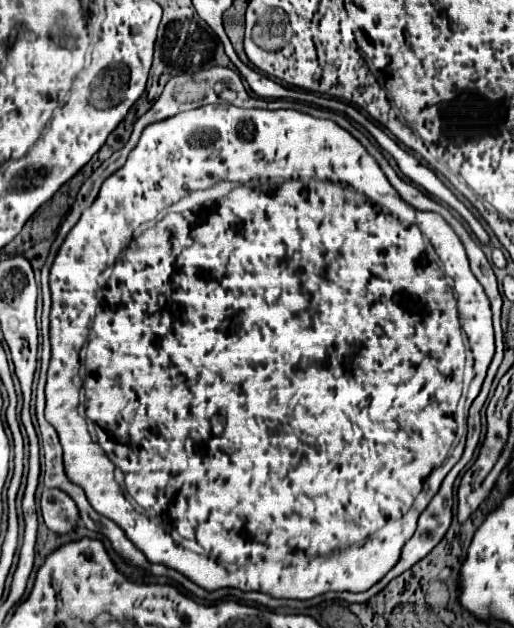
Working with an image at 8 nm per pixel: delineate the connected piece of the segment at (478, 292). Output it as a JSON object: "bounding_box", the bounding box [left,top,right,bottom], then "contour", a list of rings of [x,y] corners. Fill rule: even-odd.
{"bounding_box":[45,105,495,599],"contour":[[[203,105],[193,111],[177,113],[177,115],[169,117],[169,121],[159,121],[159,123],[145,127],[145,131],[143,131],[137,147],[131,151],[127,163],[119,171],[115,171],[111,177],[105,179],[105,183],[101,185],[101,191],[97,195],[97,201],[93,201],[93,205],[89,209],[85,209],[79,223],[65,237],[65,241],[63,241],[63,245],[61,245],[61,249],[59,249],[50,268],[49,287],[52,300],[49,327],[51,358],[49,373],[47,373],[47,387],[45,387],[45,395],[47,395],[45,419],[55,427],[59,441],[63,445],[63,461],[65,461],[67,477],[73,483],[77,483],[79,487],[83,487],[89,503],[93,505],[93,509],[97,513],[101,513],[101,515],[113,519],[117,525],[121,525],[125,535],[147,555],[147,559],[151,563],[163,563],[171,569],[177,569],[179,573],[187,575],[191,581],[195,581],[197,585],[201,585],[209,591],[219,589],[219,587],[239,587],[243,591],[263,591],[263,593],[269,593],[273,597],[283,597],[283,599],[311,599],[311,597],[317,597],[325,591],[367,591],[371,585],[375,585],[397,563],[401,547],[405,545],[405,541],[409,539],[409,535],[417,527],[417,517],[421,515],[421,511],[436,495],[443,479],[459,461],[464,451],[467,426],[457,426],[455,419],[453,419],[457,401],[461,397],[463,367],[465,367],[465,345],[463,345],[461,331],[465,331],[469,345],[473,345],[471,353],[473,353],[474,359],[474,378],[468,389],[465,407],[470,407],[479,394],[491,359],[493,359],[493,353],[495,353],[489,299],[469,269],[469,261],[465,257],[465,249],[463,249],[459,237],[451,231],[451,227],[443,221],[443,217],[429,211],[418,211],[411,205],[409,206],[408,203],[406,204],[393,186],[389,185],[389,181],[377,161],[367,153],[367,149],[349,131],[345,131],[343,127],[339,127],[337,123],[333,123],[329,119],[317,119],[307,113],[293,111],[293,109],[269,111],[269,109],[258,108],[241,109],[235,105]],[[87,339],[89,339],[89,345],[87,345],[87,359],[85,359],[86,379],[83,382],[79,376],[79,351]],[[82,384],[86,393],[85,415],[97,427],[101,427],[101,431],[97,431],[99,445],[93,443],[91,433],[87,429],[87,421],[79,413],[79,391],[81,391]],[[115,467],[123,469],[125,487],[117,485],[114,476]],[[127,495],[147,513],[139,513],[133,505],[129,505]],[[149,515],[159,515],[161,525],[153,525],[153,519],[149,519]],[[171,531],[177,531],[179,541],[175,537],[171,537]]]}

